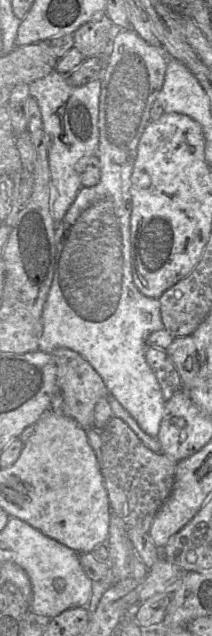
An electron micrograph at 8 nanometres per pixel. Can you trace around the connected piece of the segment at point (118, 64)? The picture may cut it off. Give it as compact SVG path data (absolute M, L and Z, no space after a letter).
M131 28L115 30L112 41L111 53L106 61L103 78L101 79L99 105L98 105L98 130L99 143L96 156L100 163L100 180L98 184L92 187L81 187L77 196L63 219L55 227L56 253L54 261L53 280L47 299L43 308L42 323L43 332L40 339L39 350L52 352L56 348L66 347L81 354L95 369L102 378L110 395L124 407L124 409L135 419L139 427L152 437L157 437L160 423L165 406L165 400L162 394L159 382L147 363L145 351L147 348L146 340L150 333L159 329L165 329L160 311L160 302L158 298L147 297L143 295L135 286L132 277L131 268L131 244L130 244L130 215L132 209L132 198L130 193L131 174L133 164L137 154L137 146L140 137L149 124L149 113L153 102L157 99L163 86L165 72L168 63L168 55L162 46L153 46L138 36Z

